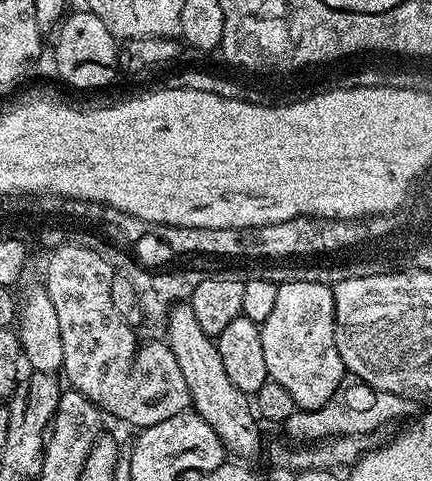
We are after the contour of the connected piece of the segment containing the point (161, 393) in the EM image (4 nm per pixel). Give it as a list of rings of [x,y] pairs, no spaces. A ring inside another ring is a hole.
[[[66,242],[48,253],[43,287],[59,317],[64,379],[73,383],[72,391],[83,393],[102,413],[110,412],[134,424],[137,430],[150,428],[190,407],[187,382],[168,343],[153,340],[137,352],[134,325],[123,322],[111,303],[115,269],[100,254],[98,249],[88,248],[81,242]]]

